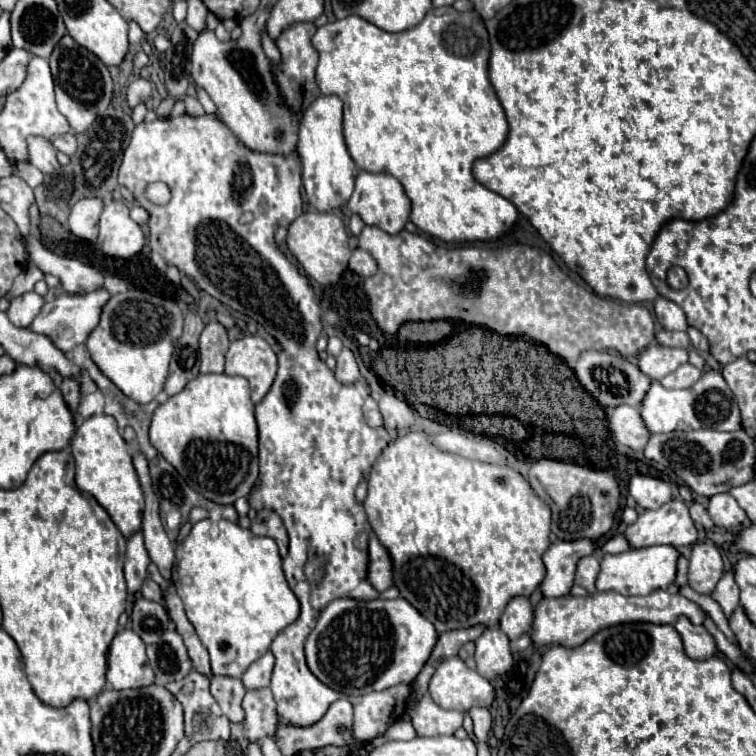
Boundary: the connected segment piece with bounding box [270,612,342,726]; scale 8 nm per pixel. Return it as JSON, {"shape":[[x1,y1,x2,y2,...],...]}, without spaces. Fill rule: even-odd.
{"shape":[[302,612,294,624,284,628,274,638,272,648,270,648,272,654,276,656,276,666,274,666,274,672,272,672,270,690,272,690,274,700,276,700,278,722,284,724,284,726,312,726,326,714,326,710,330,708,330,704,334,700,342,698,340,692,330,690,328,686,324,686,306,666,304,640,310,634,310,630,316,626,316,618,318,616,304,616,304,612]]}

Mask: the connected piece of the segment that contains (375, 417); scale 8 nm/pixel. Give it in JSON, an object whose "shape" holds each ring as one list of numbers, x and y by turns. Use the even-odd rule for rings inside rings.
{"shape":[[368,398,366,400,366,404,364,404,364,420,366,420,366,424,368,426,372,426,372,428,378,428,378,426,382,426,382,414,380,414,380,410,378,410,378,404,376,404,376,400,372,400,372,398]]}

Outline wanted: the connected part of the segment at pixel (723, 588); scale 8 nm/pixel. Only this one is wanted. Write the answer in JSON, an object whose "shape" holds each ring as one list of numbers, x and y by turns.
{"shape":[[730,568,730,570,722,576,722,580,718,582,716,590,712,592,712,598,722,606,722,610,724,610,726,616,730,616,730,614,738,608,738,604,740,604,738,592,740,592,740,588,738,588,736,582,734,582,734,568]]}

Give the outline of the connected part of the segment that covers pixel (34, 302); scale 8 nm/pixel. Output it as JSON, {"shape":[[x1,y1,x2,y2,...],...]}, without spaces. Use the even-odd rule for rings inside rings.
{"shape":[[26,292,24,296,18,296,18,298,14,298,10,302,8,318,10,318,10,322,14,326,28,328,42,306,44,306,44,298,42,296,38,296,36,292]]}

